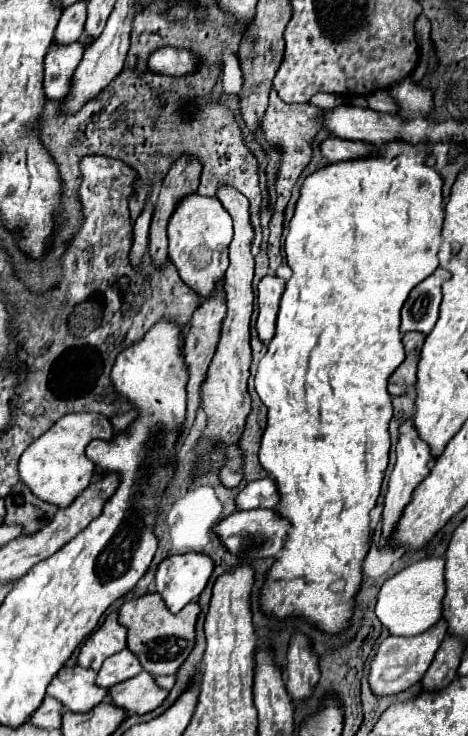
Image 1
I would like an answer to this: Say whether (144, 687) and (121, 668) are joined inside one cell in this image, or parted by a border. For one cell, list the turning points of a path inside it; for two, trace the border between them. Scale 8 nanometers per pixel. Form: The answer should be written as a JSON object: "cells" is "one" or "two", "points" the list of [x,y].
{"cells":"two","points":[[107,689],[120,682],[124,682],[124,680],[135,678],[143,671]]}

